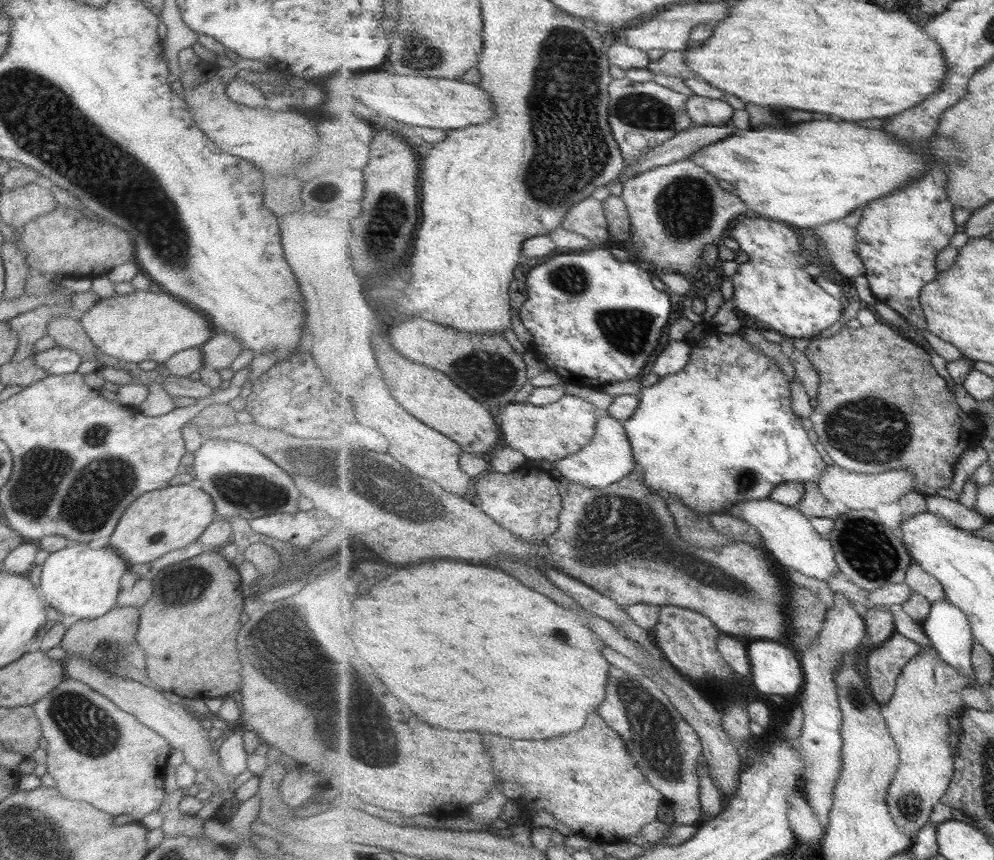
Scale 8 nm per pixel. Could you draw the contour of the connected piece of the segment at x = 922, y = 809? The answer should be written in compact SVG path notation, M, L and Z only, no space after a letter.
M933 645L932 648L922 648L922 652L908 662L908 666L904 668L904 672L898 680L898 688L896 688L896 694L892 696L892 702L883 706L883 714L891 726L896 742L899 743L900 758L903 759L900 761L900 772L892 783L888 802L898 826L915 840L918 838L920 830L930 824L936 806L943 802L951 789L952 781L955 780L957 742L954 732L950 728L950 716L955 714L963 719L964 711L968 708L965 704L964 690L972 686L975 681L976 679L972 676L968 676L946 662L939 651L934 650Z

